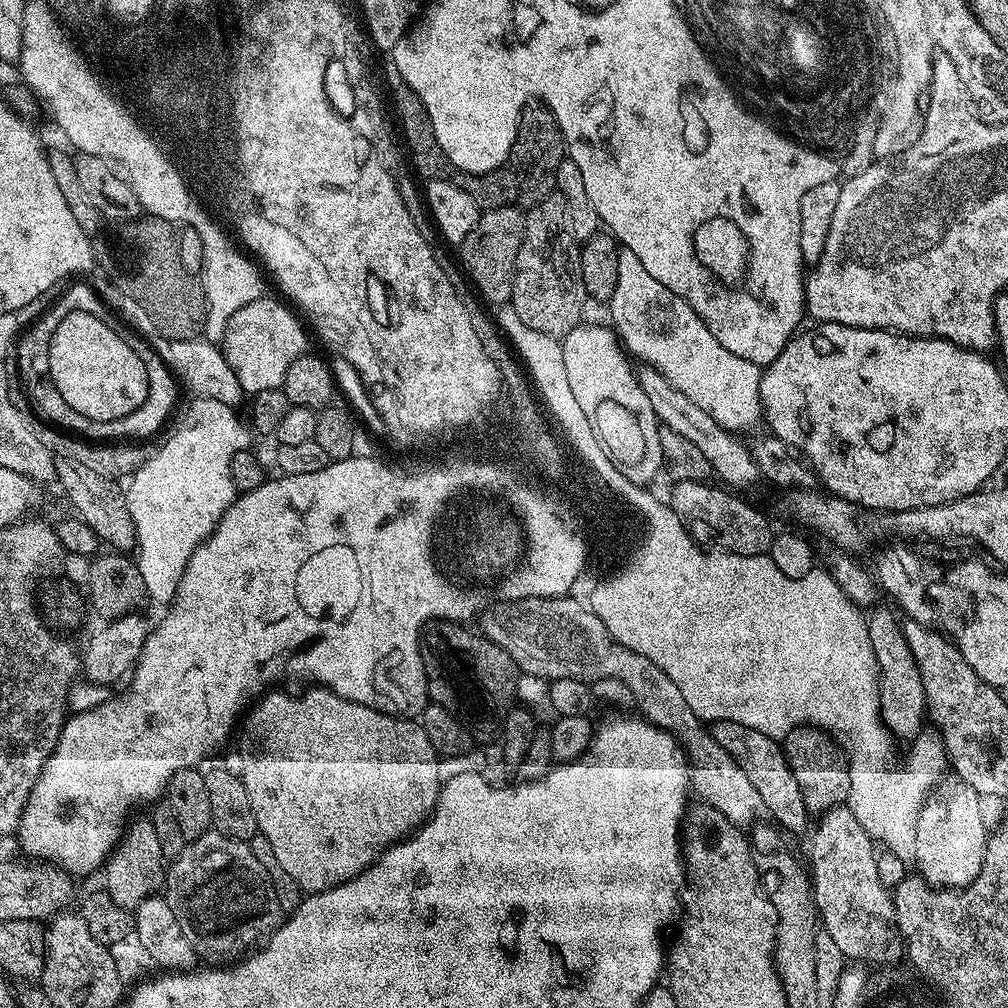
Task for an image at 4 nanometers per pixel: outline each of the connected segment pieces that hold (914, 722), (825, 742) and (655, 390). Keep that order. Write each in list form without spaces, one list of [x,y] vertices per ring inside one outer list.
[[[877,607],[873,616],[867,617],[870,642],[874,646],[876,671],[880,674],[880,717],[884,719],[893,737],[900,736],[905,742],[921,735],[920,728],[926,724],[926,705],[924,703],[924,683],[916,665],[914,654],[909,650],[901,625],[886,609]]]
[[[805,726],[794,729],[782,741],[782,747],[794,778],[798,778],[798,790],[802,790],[802,802],[806,802],[809,813],[821,814],[847,805],[850,794],[848,758],[833,737],[820,728]]]
[[[640,366],[635,369],[636,381],[642,386],[642,394],[646,394],[650,406],[654,406],[654,414],[657,421],[663,427],[670,428],[682,434],[682,438],[690,438],[702,454],[706,454],[706,462],[710,462],[715,479],[721,485],[727,486],[732,490],[748,488],[755,480],[761,479],[760,467],[756,465],[756,459],[752,456],[751,449],[743,439],[737,438],[727,428],[722,427],[702,406],[697,406],[695,402],[690,402],[682,390],[678,390],[666,377],[656,368]]]

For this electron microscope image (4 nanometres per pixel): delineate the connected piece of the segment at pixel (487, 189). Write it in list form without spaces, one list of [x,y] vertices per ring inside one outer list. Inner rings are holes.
[[[402,87],[399,93],[401,120],[399,129],[402,133],[402,140],[406,145],[411,167],[413,169],[416,167],[424,178],[450,177],[452,183],[457,184],[462,190],[466,190],[466,194],[483,201],[483,204],[527,203],[528,200],[536,200],[537,195],[544,196],[544,192],[548,192],[549,184],[553,184],[553,172],[555,171],[553,165],[556,165],[560,158],[560,138],[552,117],[548,116],[547,112],[528,105],[519,116],[523,128],[520,129],[520,141],[516,144],[515,152],[509,153],[512,163],[503,169],[496,166],[491,172],[473,174],[454,171],[452,165],[445,159],[444,151],[438,146],[438,138],[434,133],[430,114],[426,113],[426,108],[422,105],[421,100],[406,87]]]

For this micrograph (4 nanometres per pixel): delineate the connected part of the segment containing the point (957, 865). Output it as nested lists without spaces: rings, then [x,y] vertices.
[[[960,779],[947,780],[933,788],[918,814],[914,868],[933,888],[959,890],[970,886],[982,870],[990,831],[982,797]]]

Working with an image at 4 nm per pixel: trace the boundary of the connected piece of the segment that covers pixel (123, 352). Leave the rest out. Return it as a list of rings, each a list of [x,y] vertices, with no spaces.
[[[89,312],[66,314],[62,322],[58,322],[58,330],[54,330],[54,338],[50,341],[50,378],[52,384],[58,386],[58,394],[66,398],[66,402],[78,414],[86,414],[91,420],[117,420],[126,418],[126,414],[134,414],[147,396],[147,378],[144,359],[122,342],[118,334],[108,325],[104,316],[95,316]]]

